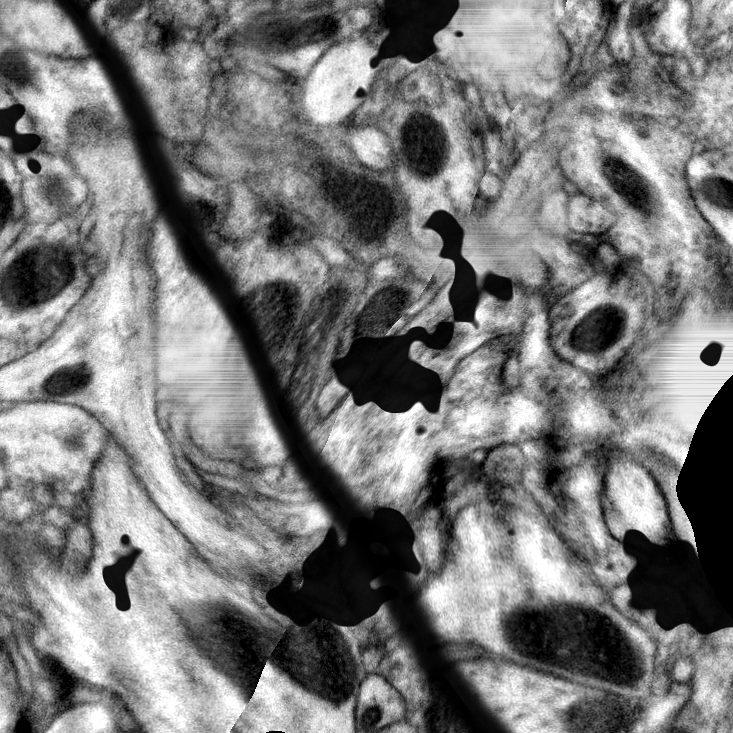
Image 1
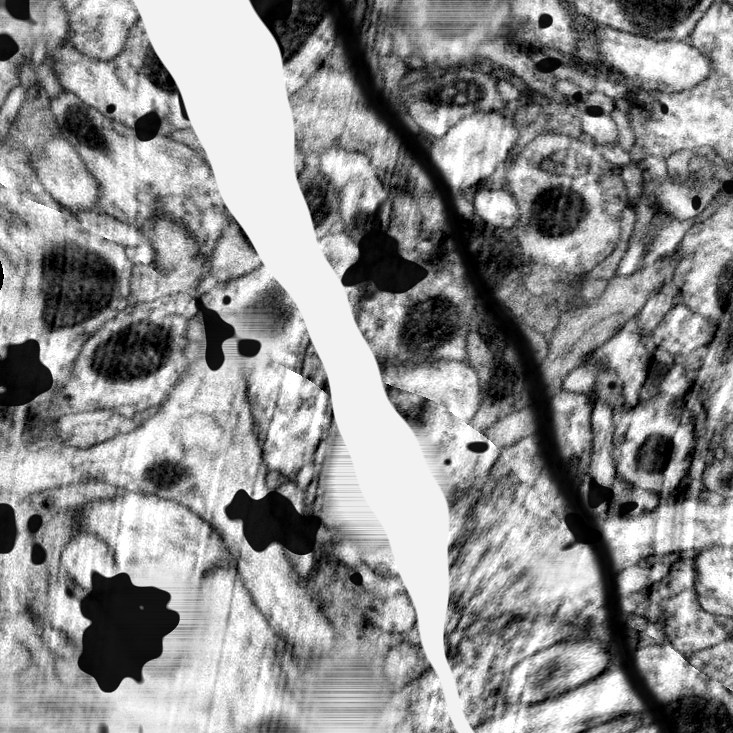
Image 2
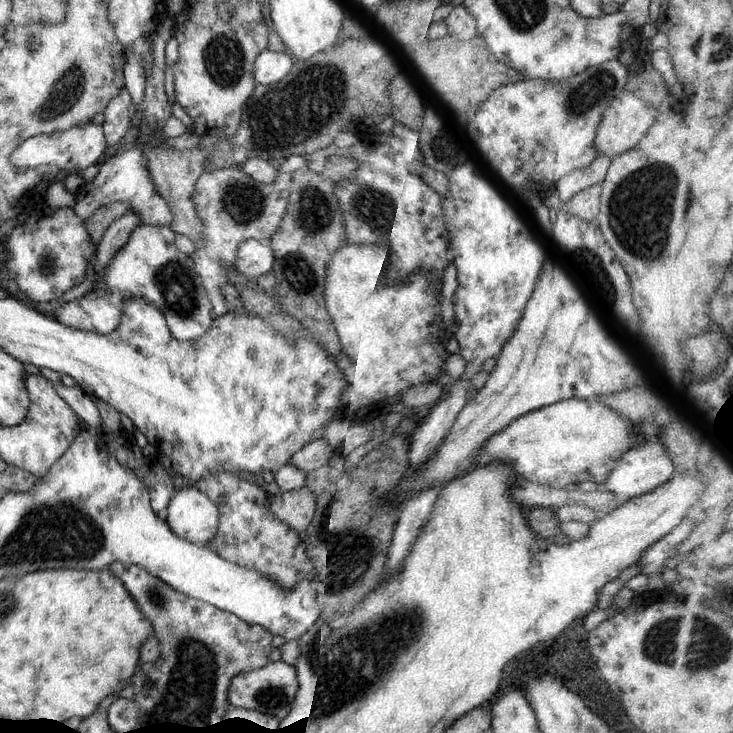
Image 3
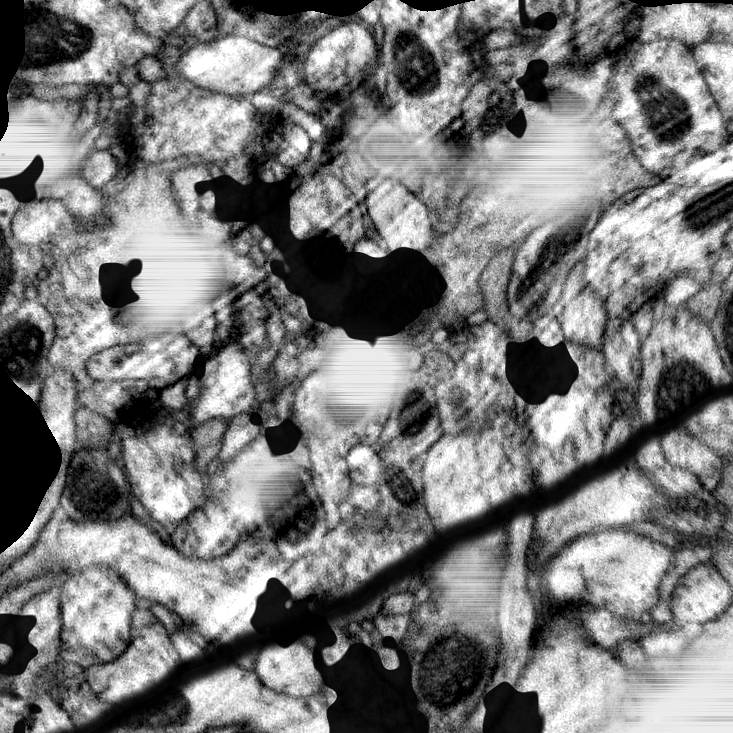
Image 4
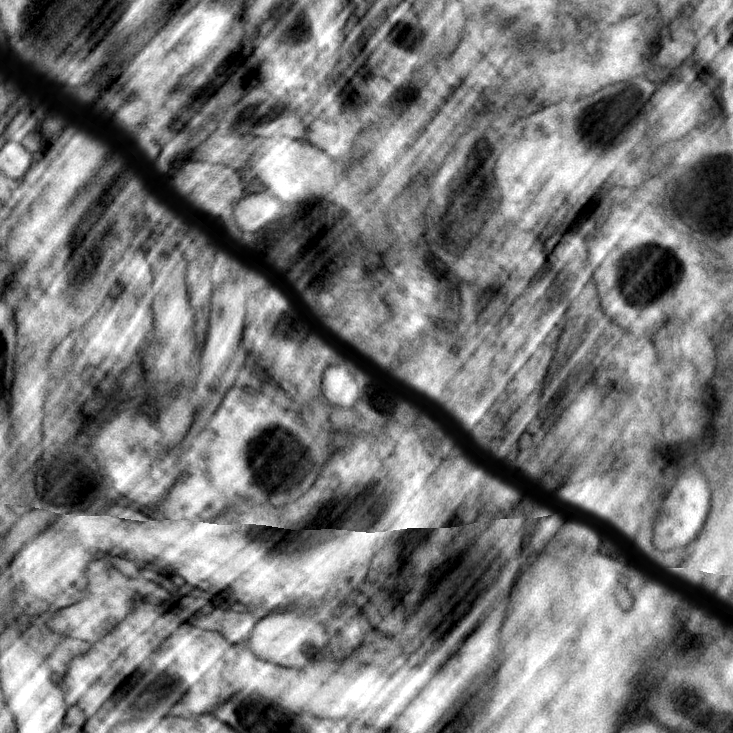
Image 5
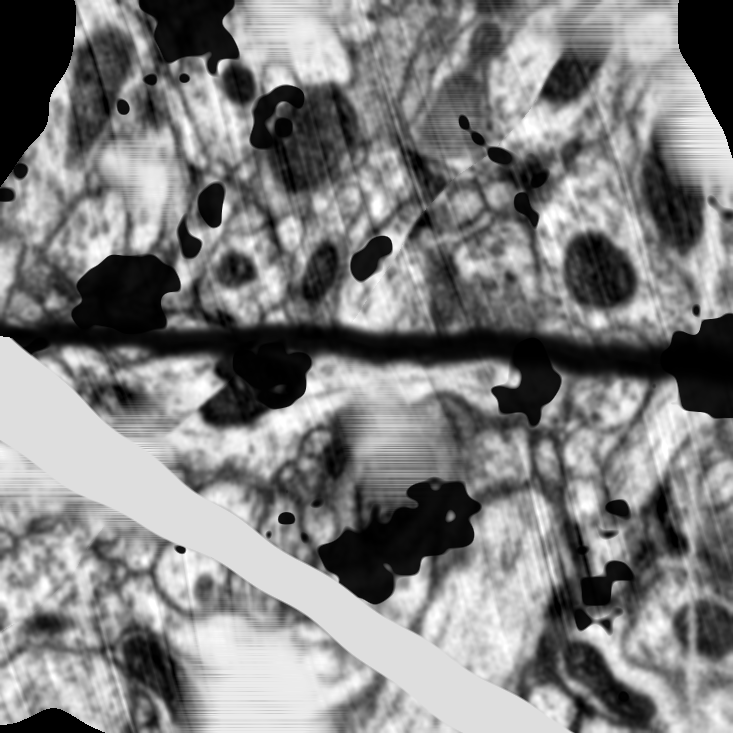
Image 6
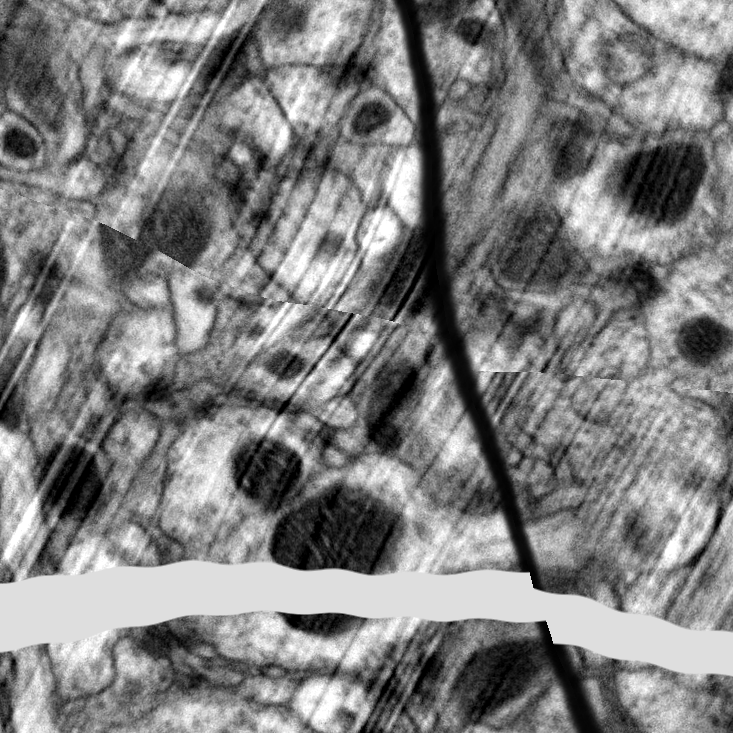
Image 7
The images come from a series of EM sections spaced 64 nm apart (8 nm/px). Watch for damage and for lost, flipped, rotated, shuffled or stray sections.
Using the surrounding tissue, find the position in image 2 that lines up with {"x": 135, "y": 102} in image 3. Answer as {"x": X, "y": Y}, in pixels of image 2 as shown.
{"x": 647, "y": 272}

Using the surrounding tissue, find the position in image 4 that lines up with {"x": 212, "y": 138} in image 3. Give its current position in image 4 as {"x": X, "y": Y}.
{"x": 313, "y": 338}

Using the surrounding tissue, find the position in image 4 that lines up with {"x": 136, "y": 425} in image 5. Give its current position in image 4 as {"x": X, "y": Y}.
{"x": 169, "y": 440}

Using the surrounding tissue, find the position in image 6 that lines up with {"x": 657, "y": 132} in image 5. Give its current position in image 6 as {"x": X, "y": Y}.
{"x": 621, "y": 68}

